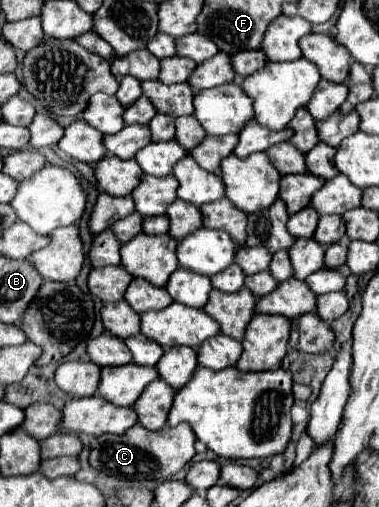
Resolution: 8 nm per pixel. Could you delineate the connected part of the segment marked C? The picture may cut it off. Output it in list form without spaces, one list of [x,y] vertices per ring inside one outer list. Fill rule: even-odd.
[[[136,423],[130,431],[122,435],[100,435],[92,441],[90,465],[108,477],[128,479],[128,481],[166,481],[176,475],[194,455],[196,435],[188,423],[176,427],[164,427],[158,431],[148,431]]]

